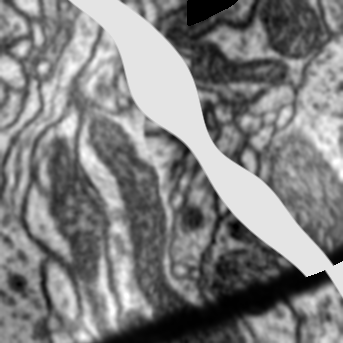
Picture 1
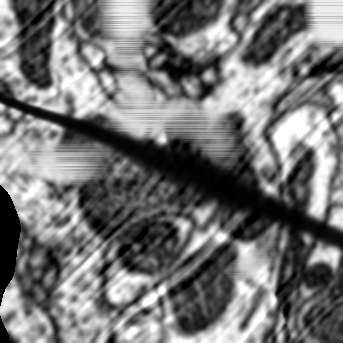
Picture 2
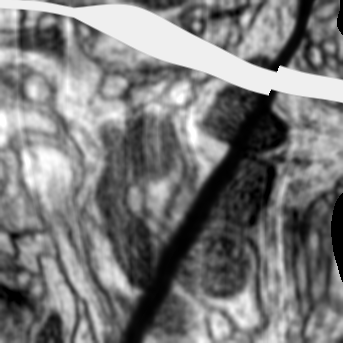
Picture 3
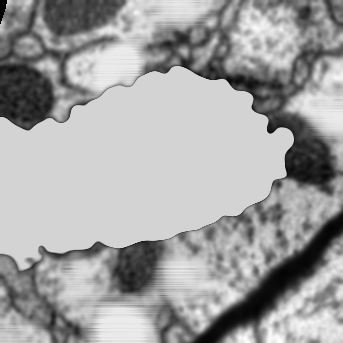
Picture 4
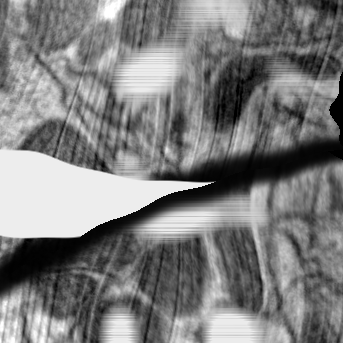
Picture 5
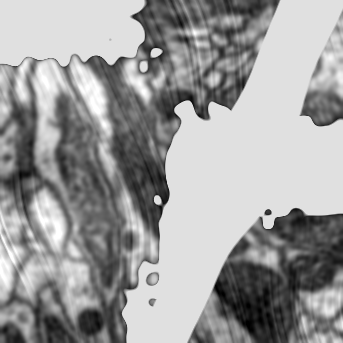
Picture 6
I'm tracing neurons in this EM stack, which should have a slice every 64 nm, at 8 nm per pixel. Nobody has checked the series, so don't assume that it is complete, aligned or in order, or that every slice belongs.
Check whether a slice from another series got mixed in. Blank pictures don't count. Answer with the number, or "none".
4

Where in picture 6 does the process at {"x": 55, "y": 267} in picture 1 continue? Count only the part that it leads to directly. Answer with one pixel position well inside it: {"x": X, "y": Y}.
{"x": 46, "y": 218}

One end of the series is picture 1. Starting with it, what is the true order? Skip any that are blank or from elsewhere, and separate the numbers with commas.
1, 6, 5, 2, 3

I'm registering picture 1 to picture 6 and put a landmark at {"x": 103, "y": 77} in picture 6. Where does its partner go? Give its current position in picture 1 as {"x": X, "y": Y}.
{"x": 106, "y": 158}

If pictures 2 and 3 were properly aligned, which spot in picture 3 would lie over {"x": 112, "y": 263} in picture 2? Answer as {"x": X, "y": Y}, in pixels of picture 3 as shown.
{"x": 251, "y": 276}

